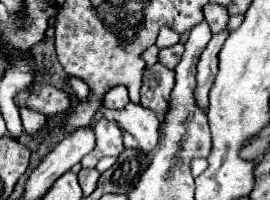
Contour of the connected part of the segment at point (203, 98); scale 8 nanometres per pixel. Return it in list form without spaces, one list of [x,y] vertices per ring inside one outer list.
[[[221,30],[219,34],[213,34],[213,38],[209,40],[207,48],[203,50],[199,64],[197,64],[197,88],[195,88],[195,98],[197,104],[207,108],[209,102],[209,90],[213,86],[213,80],[217,76],[217,54],[221,50],[221,46],[225,44],[229,36],[229,30]]]

